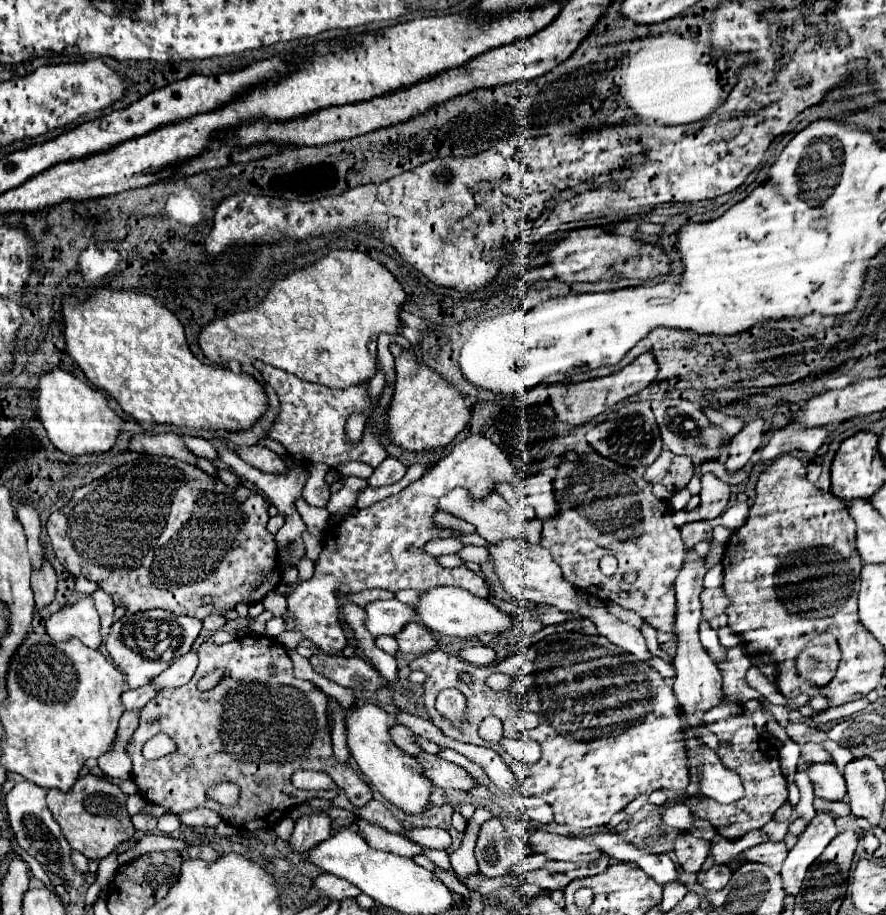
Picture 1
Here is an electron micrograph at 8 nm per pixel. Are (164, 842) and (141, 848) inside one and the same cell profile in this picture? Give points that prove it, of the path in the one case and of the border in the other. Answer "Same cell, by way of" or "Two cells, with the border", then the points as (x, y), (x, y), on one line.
Same cell, by way of (153, 843)

